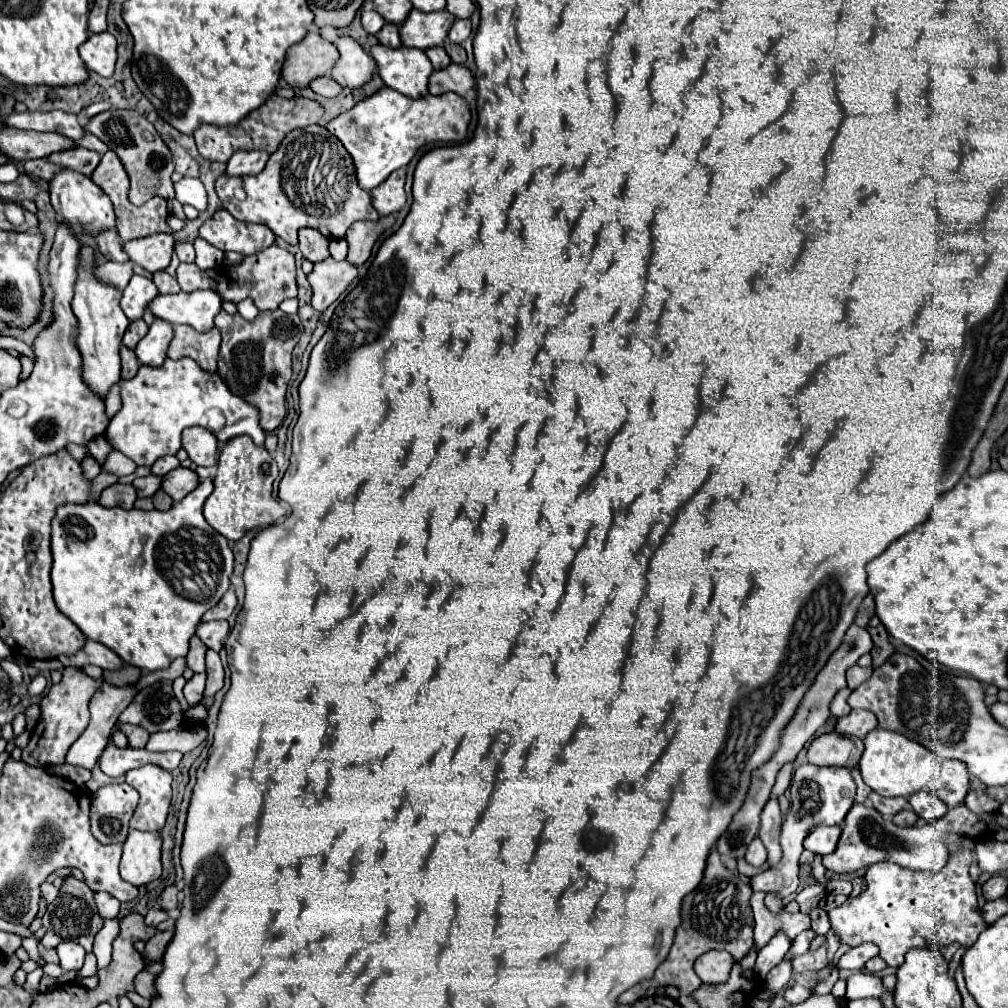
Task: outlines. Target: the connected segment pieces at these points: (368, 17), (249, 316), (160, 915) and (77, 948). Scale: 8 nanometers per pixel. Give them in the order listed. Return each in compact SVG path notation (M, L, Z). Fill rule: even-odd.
M362 10L362 28L368 32L368 34L376 34L382 26L384 26L384 18L374 12L374 10Z
M242 300L242 302L238 302L238 314L244 318L244 320L254 320L256 316L258 316L258 308L254 306L254 302L252 300Z
M152 908L152 910L146 914L146 924L148 924L148 926L158 926L158 924L164 922L166 918L168 918L166 910L162 910L162 908Z
M62 942L58 948L58 958L60 958L60 966L62 968L82 968L82 962L84 962L84 948L76 942Z

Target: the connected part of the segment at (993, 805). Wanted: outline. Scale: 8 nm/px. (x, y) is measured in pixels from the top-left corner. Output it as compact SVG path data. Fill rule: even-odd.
M976 778L970 780L970 792L968 792L964 804L966 804L972 812L976 812L976 814L996 812L996 810L1000 808L1000 804L986 794L986 786L980 784L980 780L976 780Z

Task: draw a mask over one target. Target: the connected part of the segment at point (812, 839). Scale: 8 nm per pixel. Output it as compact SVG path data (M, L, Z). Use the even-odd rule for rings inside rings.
M818 826L806 836L804 848L814 854L822 854L822 856L832 854L836 850L840 832L842 832L840 826Z

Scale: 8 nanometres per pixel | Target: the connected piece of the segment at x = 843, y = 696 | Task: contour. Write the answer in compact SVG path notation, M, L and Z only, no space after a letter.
M844 688L844 690L840 690L838 694L836 694L836 698L832 700L832 704L830 704L830 710L832 710L832 714L834 716L848 716L848 712L850 712L850 706L848 706L848 696L850 696L850 690L848 688Z

